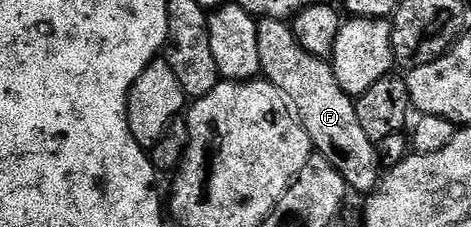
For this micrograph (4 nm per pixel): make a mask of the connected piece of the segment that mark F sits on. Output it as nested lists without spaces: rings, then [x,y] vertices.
[[[262,18],[258,22],[257,32],[259,33],[261,75],[279,89],[283,89],[283,93],[287,93],[294,111],[297,112],[298,119],[307,129],[309,140],[313,143],[313,151],[318,155],[327,157],[327,161],[331,161],[331,165],[335,165],[335,169],[339,169],[339,173],[350,192],[373,192],[377,184],[381,182],[383,174],[383,168],[377,159],[377,144],[370,141],[367,132],[363,130],[363,125],[359,125],[359,113],[354,96],[346,93],[339,85],[333,72],[332,62],[319,57],[311,57],[311,53],[307,53],[307,49],[303,49],[303,45],[299,45],[299,41],[295,41],[295,33],[288,22],[280,19]]]

